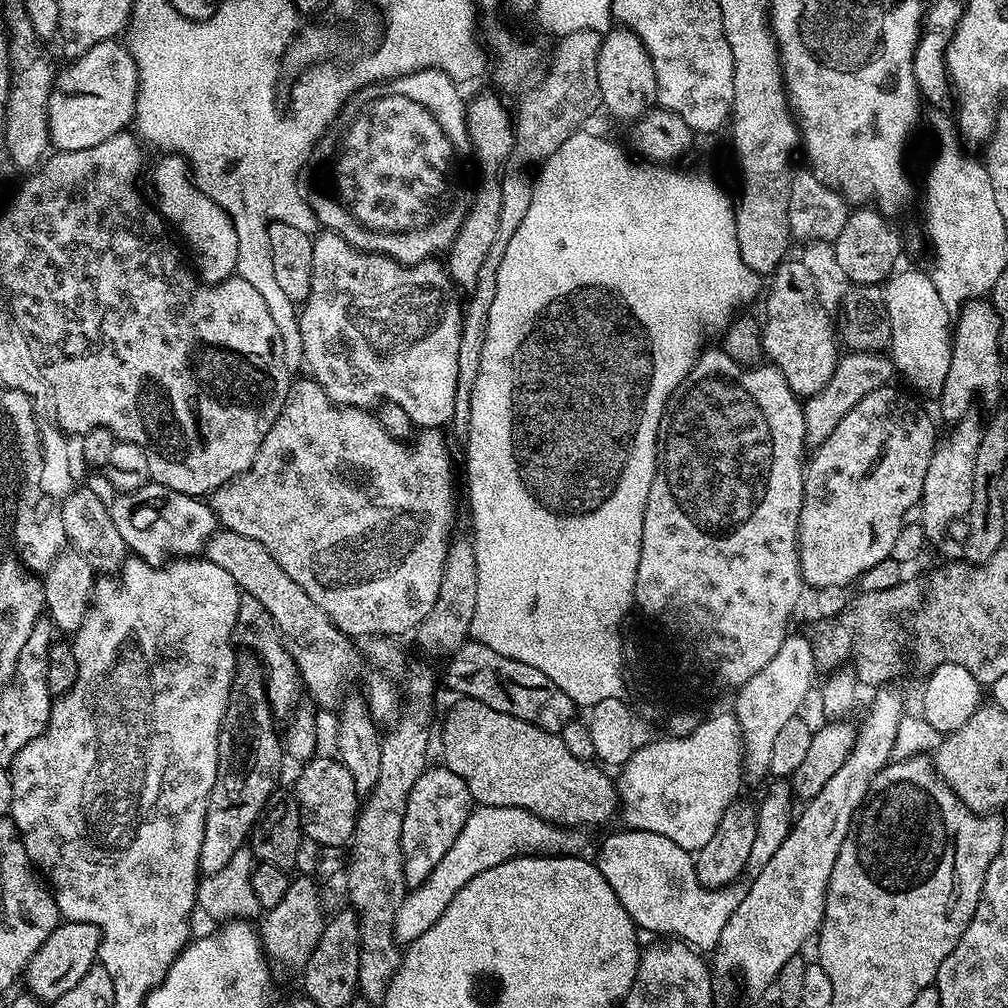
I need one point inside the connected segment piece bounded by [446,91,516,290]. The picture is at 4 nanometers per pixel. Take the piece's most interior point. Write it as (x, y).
(491, 133)

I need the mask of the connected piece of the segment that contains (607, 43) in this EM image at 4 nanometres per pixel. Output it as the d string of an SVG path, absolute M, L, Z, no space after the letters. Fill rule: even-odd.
M627 26L613 27L603 33L598 58L596 77L600 87L600 103L616 120L635 122L653 107L656 100L654 66L646 46Z

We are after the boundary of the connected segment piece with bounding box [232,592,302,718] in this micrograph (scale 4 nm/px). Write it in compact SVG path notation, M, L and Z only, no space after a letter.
M249 592L240 593L238 598L238 618L232 635L235 643L241 649L253 652L260 659L260 665L264 668L266 698L273 717L291 717L292 711L294 711L302 696L300 671L294 662L294 658L290 658L290 654L286 650L284 640L280 636L280 631L274 622L274 618L270 618L270 610L266 610L266 606L262 606L262 602L258 602L258 598L254 598L254 594Z

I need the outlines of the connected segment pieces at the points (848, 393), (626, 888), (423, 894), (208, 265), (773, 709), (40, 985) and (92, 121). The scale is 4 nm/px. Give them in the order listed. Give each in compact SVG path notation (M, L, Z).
M845 351L837 359L834 374L830 374L830 382L826 382L826 386L822 386L818 394L803 401L806 422L805 445L812 450L820 448L822 442L826 442L830 434L834 434L838 422L842 422L842 418L846 418L846 414L850 414L850 410L854 410L854 406L858 406L858 402L866 398L866 394L885 387L891 381L888 380L891 376L894 376L894 367L887 355L879 352Z
M776 778L771 782L773 784L769 786L768 793L755 805L757 830L750 856L740 875L718 892L699 882L695 857L662 834L622 828L622 831L605 838L594 862L641 931L678 937L700 952L715 951L730 916L742 906L750 887L758 880L758 875L762 874L762 864L774 858L774 853L778 851L778 846L782 846L782 842L786 842L786 834L794 823L791 783L784 778Z
M476 806L466 818L466 826L458 830L458 838L454 838L454 846L446 850L442 862L434 866L434 874L417 888L405 895L400 909L392 923L392 934L397 944L407 946L414 943L438 918L442 918L442 910L450 906L454 894L470 882L482 870L490 870L490 866L498 866L503 860L512 860L518 854L576 854L581 851L584 840L579 831L549 824L542 817L534 815L530 810L522 810L514 806Z
M160 154L160 157L152 164L152 169L147 169L146 184L152 187L151 199L154 201L154 207L165 221L173 229L180 231L179 239L188 243L188 248L192 251L191 263L194 265L194 271L205 284L220 284L233 276L238 262L238 234L234 234L232 220L209 196L202 194L202 190L196 185L192 178L190 165L182 156L175 154Z
M789 634L784 637L782 646L778 646L778 654L774 654L750 682L739 685L734 715L740 727L740 739L744 742L744 770L749 777L760 780L769 775L770 750L774 750L776 736L790 718L801 715L800 707L815 676L818 676L818 669L807 635Z
M73 920L62 922L38 946L34 958L30 958L27 968L22 977L23 983L28 983L27 991L36 996L39 1000L51 1002L62 998L66 990L82 982L82 978L97 963L100 954L100 931L98 926L90 922L74 922Z
M119 39L98 42L98 46L90 46L86 54L82 54L67 66L69 68L65 72L63 69L57 75L48 99L48 138L53 149L61 152L90 150L90 146L98 146L98 142L114 138L114 134L125 131L133 123L136 114L138 70L134 66L134 58Z

